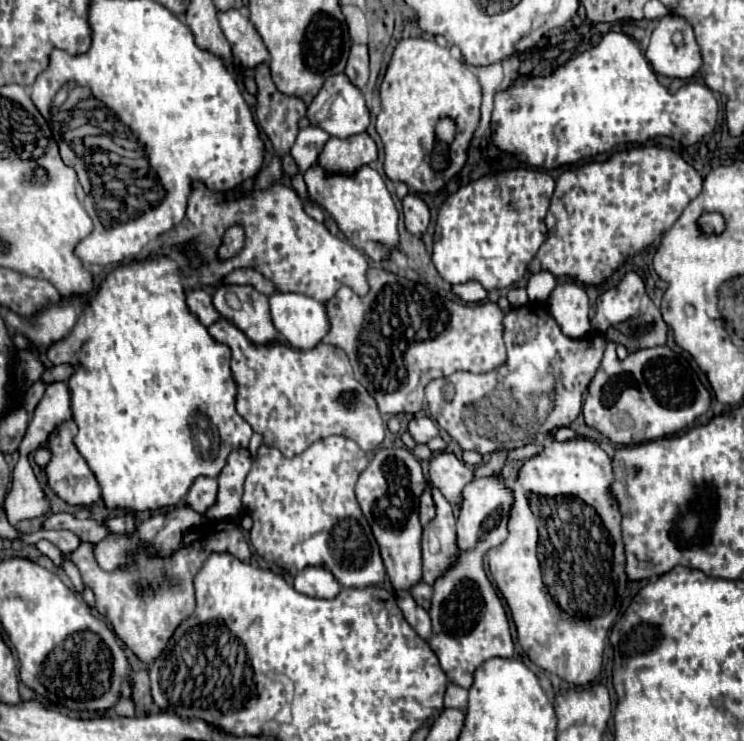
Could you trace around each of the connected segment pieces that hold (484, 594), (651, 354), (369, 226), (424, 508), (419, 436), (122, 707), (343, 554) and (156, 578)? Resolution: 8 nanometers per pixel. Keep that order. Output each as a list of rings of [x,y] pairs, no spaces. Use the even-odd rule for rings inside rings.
[[[482,477],[466,485],[464,503],[456,523],[460,557],[458,563],[434,583],[434,597],[430,609],[430,647],[436,653],[446,677],[464,689],[472,687],[474,671],[484,661],[492,657],[510,659],[514,653],[514,643],[504,607],[482,567],[486,551],[494,545],[500,545],[508,537],[508,519],[512,503],[512,483],[504,477]]]
[[[608,343],[602,365],[588,387],[588,395],[582,405],[582,415],[588,427],[600,431],[612,443],[630,445],[630,443],[652,441],[664,435],[678,433],[690,427],[702,413],[706,413],[708,407],[710,407],[708,389],[700,383],[698,375],[688,365],[688,361],[678,357],[670,347],[664,345],[664,347],[652,347],[652,349],[638,349],[636,353],[630,353],[624,361],[618,361],[616,345]]]
[[[312,165],[304,173],[304,181],[308,185],[310,199],[316,205],[324,207],[332,215],[332,219],[336,221],[336,225],[344,233],[344,237],[356,249],[360,249],[366,257],[370,257],[374,263],[388,261],[390,253],[394,249],[400,249],[400,239],[398,239],[400,213],[394,205],[390,191],[386,189],[384,179],[378,175],[376,169],[364,165],[352,177],[334,175],[330,179],[326,179],[324,171],[318,165]]]
[[[426,489],[426,491],[422,493],[422,497],[420,497],[420,523],[422,523],[422,525],[428,525],[428,523],[434,519],[434,513],[436,513],[436,509],[434,509],[432,495],[430,495],[430,491]]]
[[[414,417],[408,425],[408,431],[416,443],[428,443],[438,435],[438,425],[430,417]]]
[[[120,699],[118,701],[118,705],[116,705],[116,713],[118,713],[118,717],[134,717],[136,715],[136,711],[134,711],[134,703],[130,701],[130,699]]]
[[[342,435],[320,439],[314,445],[310,445],[304,453],[294,455],[290,459],[284,457],[274,447],[260,445],[256,459],[252,461],[252,469],[246,477],[244,497],[242,497],[242,505],[254,521],[254,527],[250,531],[250,541],[256,553],[268,563],[278,565],[292,577],[304,567],[314,565],[314,567],[330,569],[330,573],[334,573],[336,581],[342,587],[364,589],[370,585],[382,585],[386,579],[386,569],[380,557],[380,549],[366,517],[362,515],[362,509],[354,493],[354,485],[360,473],[366,469],[366,465],[368,465],[366,453],[354,441]]]
[[[234,521],[202,523],[188,531],[180,549],[170,559],[150,557],[150,551],[142,549],[138,561],[132,567],[116,569],[112,573],[106,573],[98,567],[92,547],[92,543],[80,543],[80,547],[66,557],[78,565],[82,581],[94,591],[96,609],[110,621],[114,633],[128,649],[134,651],[142,663],[152,663],[158,659],[158,653],[162,653],[162,649],[168,645],[174,629],[178,629],[178,625],[186,621],[190,613],[194,613],[196,597],[192,581],[212,553],[230,553],[242,563],[250,563],[252,559],[248,543]]]

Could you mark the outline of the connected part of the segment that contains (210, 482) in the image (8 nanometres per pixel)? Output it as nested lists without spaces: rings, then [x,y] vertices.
[[[198,477],[190,487],[186,501],[194,511],[204,515],[214,505],[216,495],[218,495],[218,481],[210,477]]]

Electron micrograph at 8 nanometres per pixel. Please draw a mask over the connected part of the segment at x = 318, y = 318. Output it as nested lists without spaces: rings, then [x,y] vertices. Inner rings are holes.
[[[274,293],[268,297],[278,333],[294,349],[314,349],[330,329],[326,307],[300,293]]]

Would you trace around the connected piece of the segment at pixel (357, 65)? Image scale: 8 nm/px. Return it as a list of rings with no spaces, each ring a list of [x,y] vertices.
[[[352,45],[348,65],[346,65],[346,77],[360,91],[366,87],[368,83],[368,47],[366,45]]]

